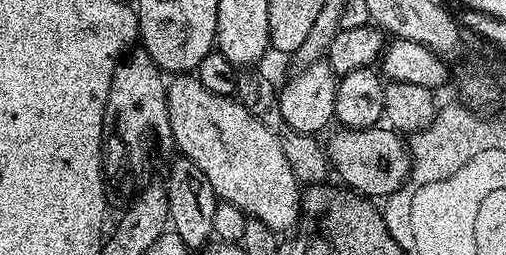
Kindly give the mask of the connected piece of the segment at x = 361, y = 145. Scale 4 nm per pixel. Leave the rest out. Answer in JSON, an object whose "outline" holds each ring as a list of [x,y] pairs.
{"outline":[[[375,125],[372,128],[341,128],[338,131],[326,145],[328,163],[348,189],[377,200],[391,196],[410,179],[410,147],[393,128]]]}

